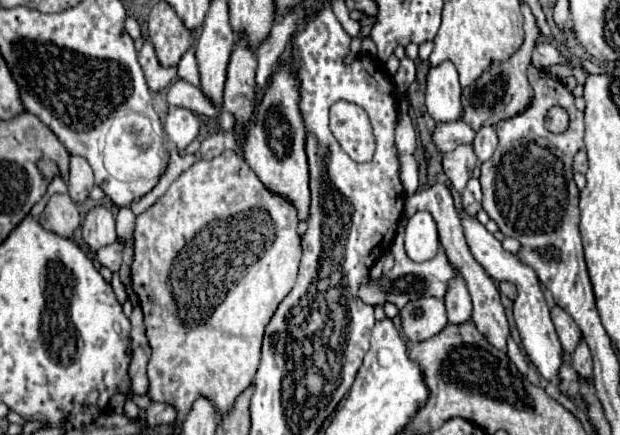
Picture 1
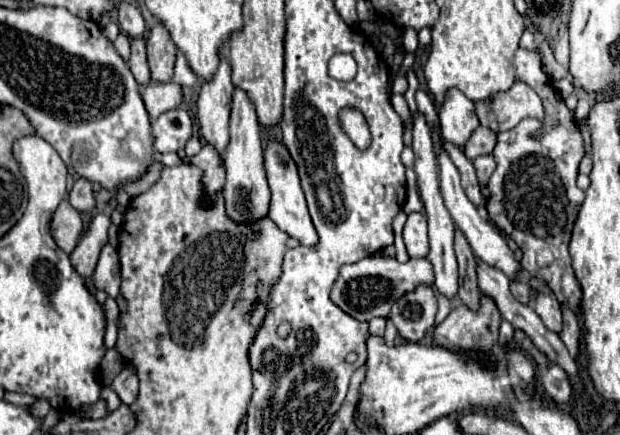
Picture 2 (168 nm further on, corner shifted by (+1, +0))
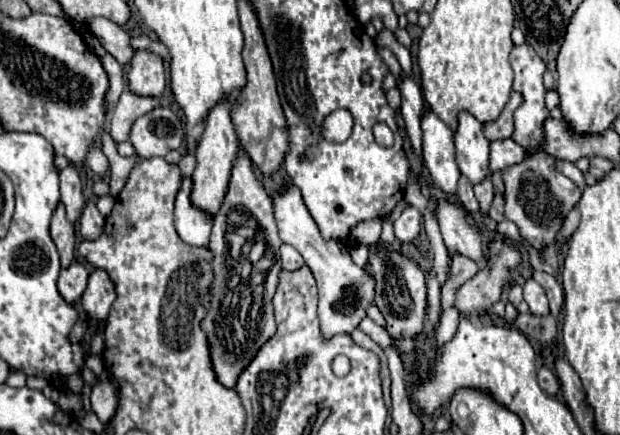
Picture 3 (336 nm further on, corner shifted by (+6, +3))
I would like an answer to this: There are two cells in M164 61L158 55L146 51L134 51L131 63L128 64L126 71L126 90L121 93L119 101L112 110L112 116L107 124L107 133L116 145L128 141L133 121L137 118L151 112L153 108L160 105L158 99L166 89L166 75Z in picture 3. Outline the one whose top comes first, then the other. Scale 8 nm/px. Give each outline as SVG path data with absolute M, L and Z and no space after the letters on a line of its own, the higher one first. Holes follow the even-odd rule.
M134 51L126 71L126 89L144 97L159 98L166 89L164 61L146 51Z
M128 89L121 93L119 101L112 110L112 116L107 124L107 133L116 145L128 141L133 121L151 112L153 108L160 105L160 100L156 97L144 97L132 94Z

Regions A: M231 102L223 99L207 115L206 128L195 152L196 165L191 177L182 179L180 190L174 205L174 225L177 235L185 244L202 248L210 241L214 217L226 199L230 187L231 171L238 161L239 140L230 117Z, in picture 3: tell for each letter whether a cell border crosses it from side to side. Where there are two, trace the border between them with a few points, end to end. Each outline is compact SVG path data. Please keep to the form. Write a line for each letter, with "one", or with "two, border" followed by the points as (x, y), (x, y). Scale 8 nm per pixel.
A: two, border (190, 177), (192, 184), (189, 195), (190, 201), (213, 219)

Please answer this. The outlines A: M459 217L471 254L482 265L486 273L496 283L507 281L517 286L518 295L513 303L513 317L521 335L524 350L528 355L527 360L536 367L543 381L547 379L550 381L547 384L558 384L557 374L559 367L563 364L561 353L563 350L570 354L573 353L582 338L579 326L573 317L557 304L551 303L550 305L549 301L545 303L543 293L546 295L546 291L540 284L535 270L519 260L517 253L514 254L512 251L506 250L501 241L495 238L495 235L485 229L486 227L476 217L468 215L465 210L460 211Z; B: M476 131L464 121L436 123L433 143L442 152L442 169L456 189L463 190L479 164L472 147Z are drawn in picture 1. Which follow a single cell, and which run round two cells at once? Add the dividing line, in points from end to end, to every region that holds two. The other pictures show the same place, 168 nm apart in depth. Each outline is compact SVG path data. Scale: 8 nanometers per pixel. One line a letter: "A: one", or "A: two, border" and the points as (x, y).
A: two, border (550, 305), (550, 320), (558, 341), (564, 349)
B: two, border (471, 144), (461, 143), (451, 150), (442, 152)

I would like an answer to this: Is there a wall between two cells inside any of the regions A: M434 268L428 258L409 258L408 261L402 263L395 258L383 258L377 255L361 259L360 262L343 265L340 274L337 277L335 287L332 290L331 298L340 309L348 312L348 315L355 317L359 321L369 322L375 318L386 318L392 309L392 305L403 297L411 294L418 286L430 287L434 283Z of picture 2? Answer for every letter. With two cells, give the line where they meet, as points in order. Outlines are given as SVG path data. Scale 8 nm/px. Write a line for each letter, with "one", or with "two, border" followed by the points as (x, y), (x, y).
A: one

